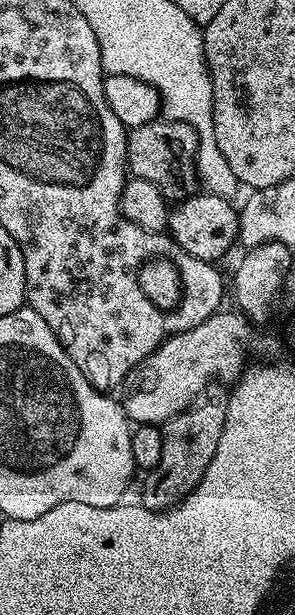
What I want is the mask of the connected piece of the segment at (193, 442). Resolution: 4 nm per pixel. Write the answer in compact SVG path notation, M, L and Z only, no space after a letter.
M209 387L178 415L164 422L162 426L162 459L152 469L147 470L144 490L139 500L148 509L163 511L177 505L188 493L198 487L206 467L210 467L210 459L214 459L214 451L218 451L218 439L222 439L222 431L226 423L228 410L228 393L225 390Z

